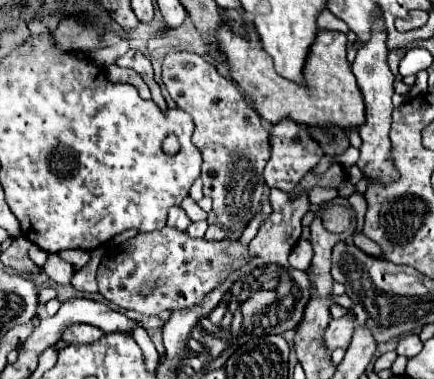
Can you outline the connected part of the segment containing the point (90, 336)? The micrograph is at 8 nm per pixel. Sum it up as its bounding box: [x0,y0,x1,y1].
[62,324,104,344]

